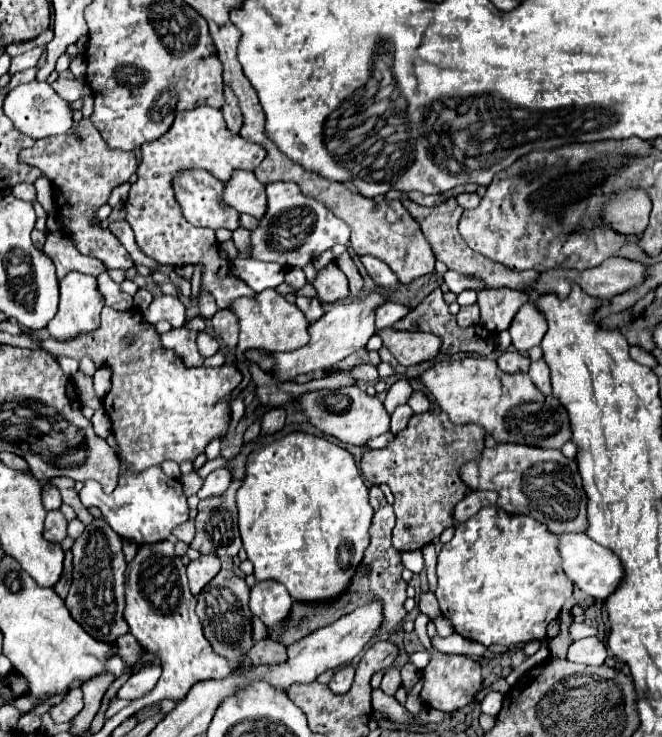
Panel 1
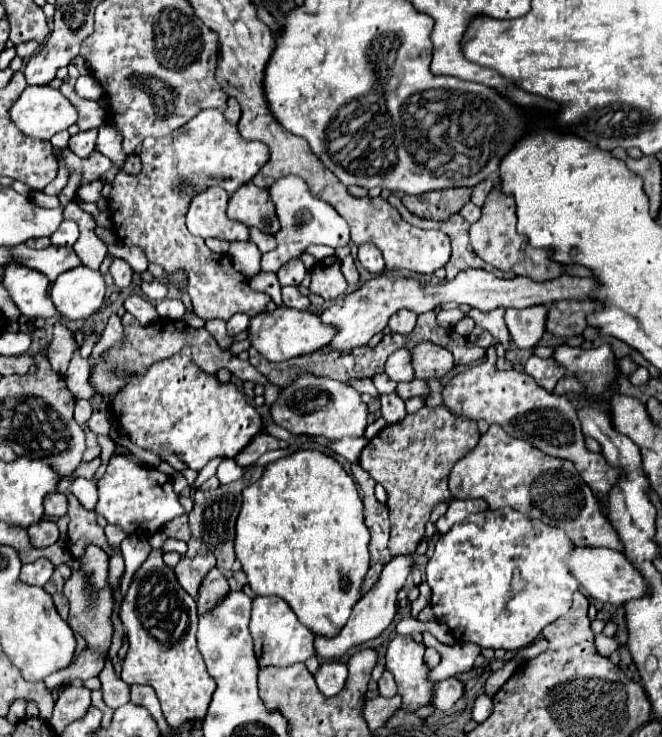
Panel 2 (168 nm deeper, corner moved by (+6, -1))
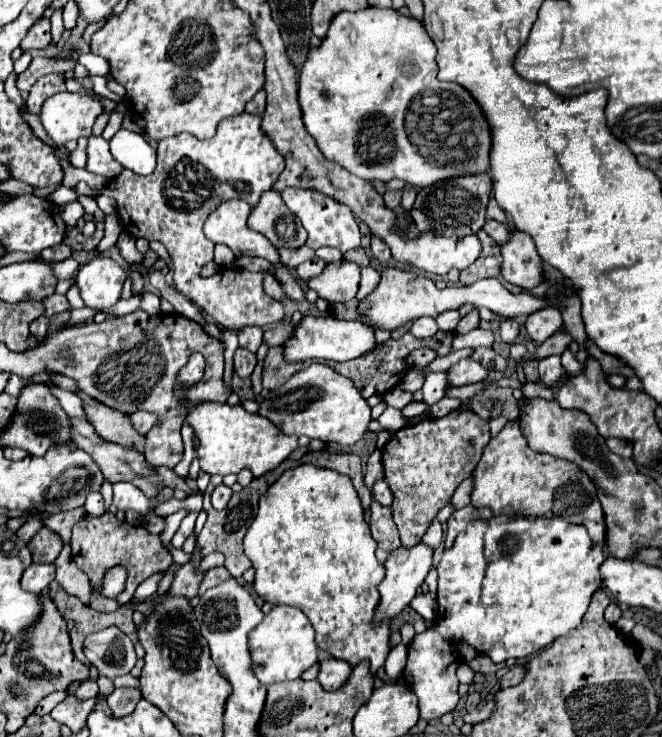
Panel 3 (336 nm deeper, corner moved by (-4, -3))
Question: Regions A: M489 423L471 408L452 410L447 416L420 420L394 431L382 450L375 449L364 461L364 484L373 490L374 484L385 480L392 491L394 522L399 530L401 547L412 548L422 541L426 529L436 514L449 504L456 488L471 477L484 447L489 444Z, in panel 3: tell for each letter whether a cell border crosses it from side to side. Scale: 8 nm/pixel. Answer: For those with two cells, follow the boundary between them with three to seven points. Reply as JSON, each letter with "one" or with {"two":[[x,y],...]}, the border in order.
{"A":{"two":[[381,451],[381,466],[384,478]]}}

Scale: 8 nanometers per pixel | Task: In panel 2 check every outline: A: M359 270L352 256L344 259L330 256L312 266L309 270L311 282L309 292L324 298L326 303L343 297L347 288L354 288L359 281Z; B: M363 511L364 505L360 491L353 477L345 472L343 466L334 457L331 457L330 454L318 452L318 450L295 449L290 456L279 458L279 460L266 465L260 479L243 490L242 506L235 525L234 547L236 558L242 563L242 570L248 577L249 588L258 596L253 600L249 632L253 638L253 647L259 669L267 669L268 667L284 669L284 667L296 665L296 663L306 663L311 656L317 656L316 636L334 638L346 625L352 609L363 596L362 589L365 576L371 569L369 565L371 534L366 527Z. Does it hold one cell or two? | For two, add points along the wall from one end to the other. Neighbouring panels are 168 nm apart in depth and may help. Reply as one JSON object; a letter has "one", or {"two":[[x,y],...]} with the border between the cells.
{"A":{"two":[[341,259],[340,271],[349,286]]},"B":{"two":[[258,597],[260,595],[280,597],[314,637]]}}

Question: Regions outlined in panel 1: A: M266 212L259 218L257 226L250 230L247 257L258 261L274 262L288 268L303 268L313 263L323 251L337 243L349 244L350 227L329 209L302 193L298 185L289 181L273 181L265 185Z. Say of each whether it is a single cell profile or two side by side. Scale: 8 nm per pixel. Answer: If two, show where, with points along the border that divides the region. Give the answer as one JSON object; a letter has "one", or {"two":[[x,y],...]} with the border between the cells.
{"A":"one"}

